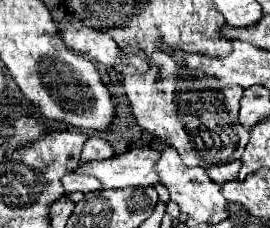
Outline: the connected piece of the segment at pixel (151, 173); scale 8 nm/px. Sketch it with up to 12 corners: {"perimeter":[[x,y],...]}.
{"perimeter":[[128,150],[110,160],[82,164],[104,188],[160,184],[160,152]]}

